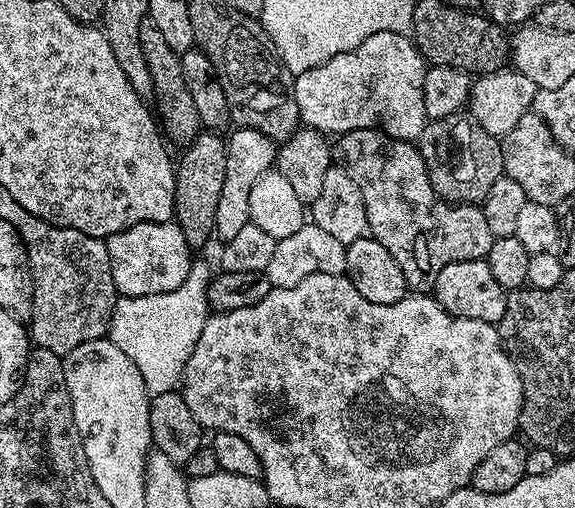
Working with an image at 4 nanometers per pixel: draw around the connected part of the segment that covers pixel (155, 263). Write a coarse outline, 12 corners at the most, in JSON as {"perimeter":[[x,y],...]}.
{"perimeter":[[176,221],[105,240],[118,296],[171,293],[195,262]]}

